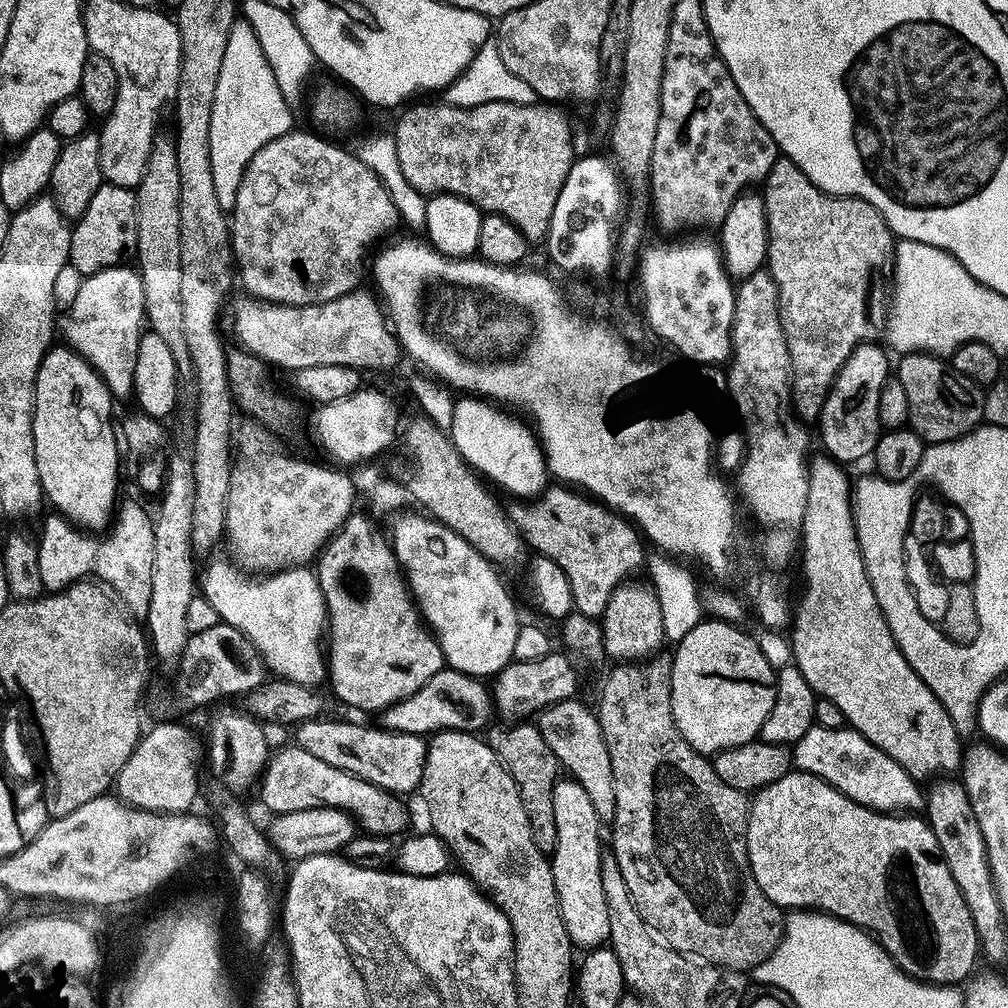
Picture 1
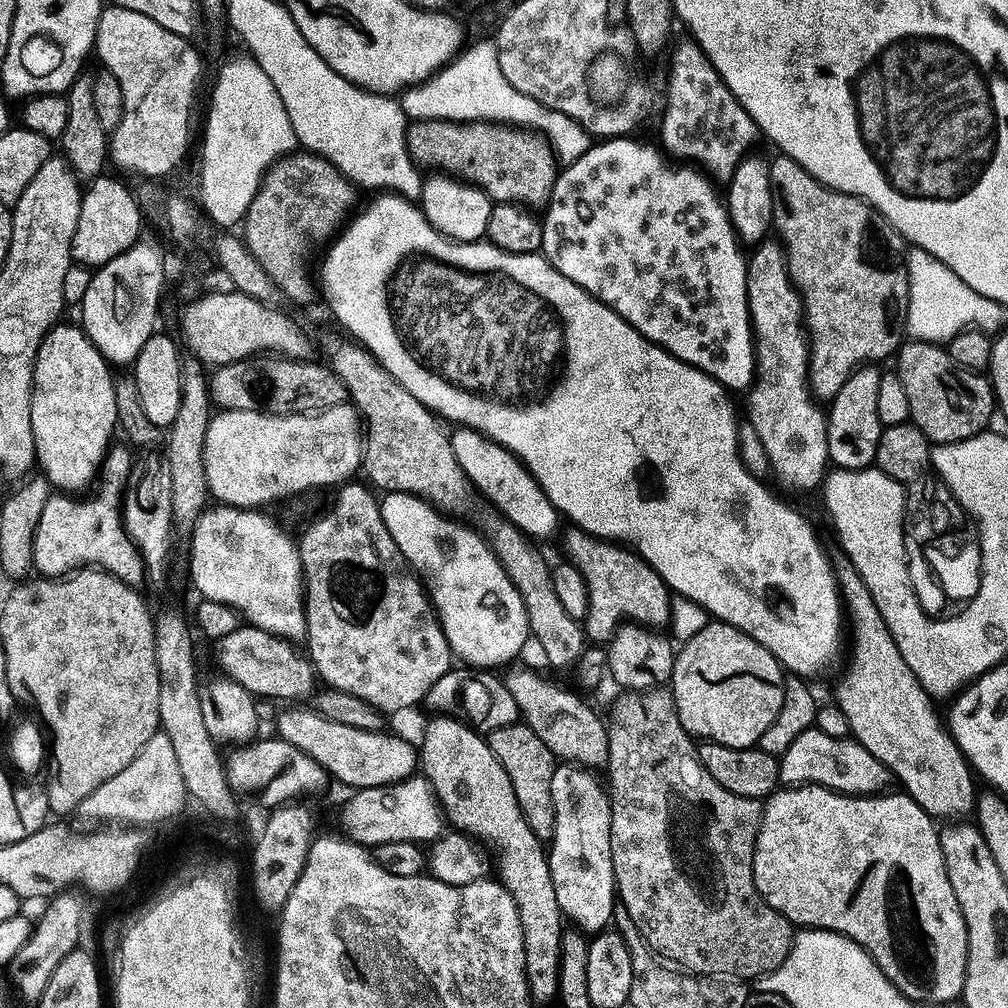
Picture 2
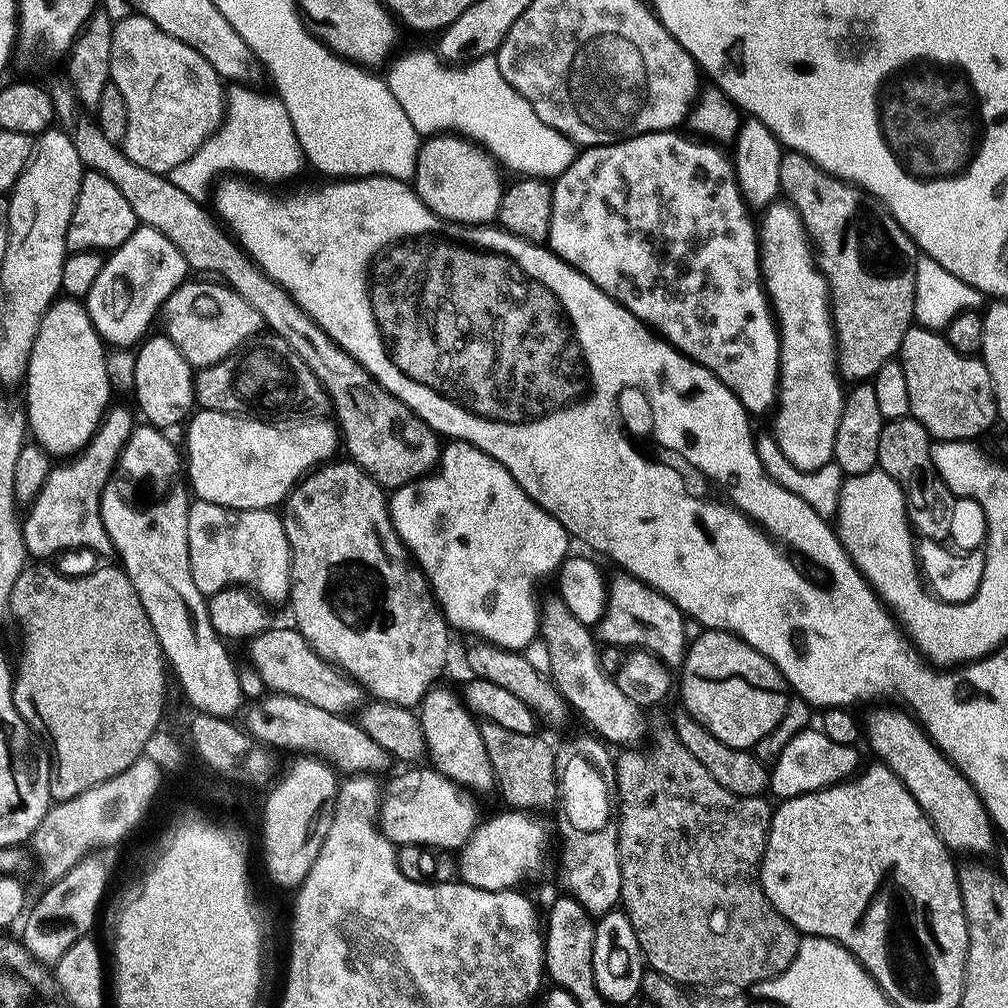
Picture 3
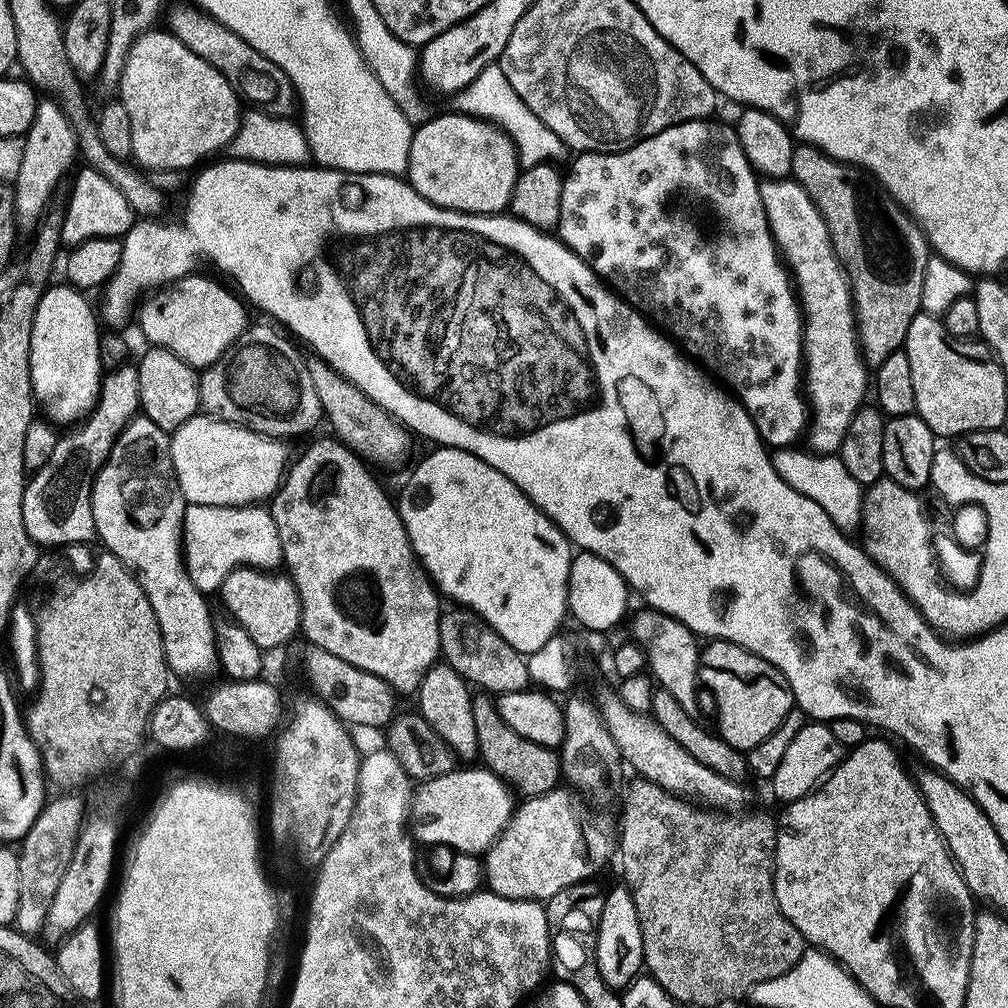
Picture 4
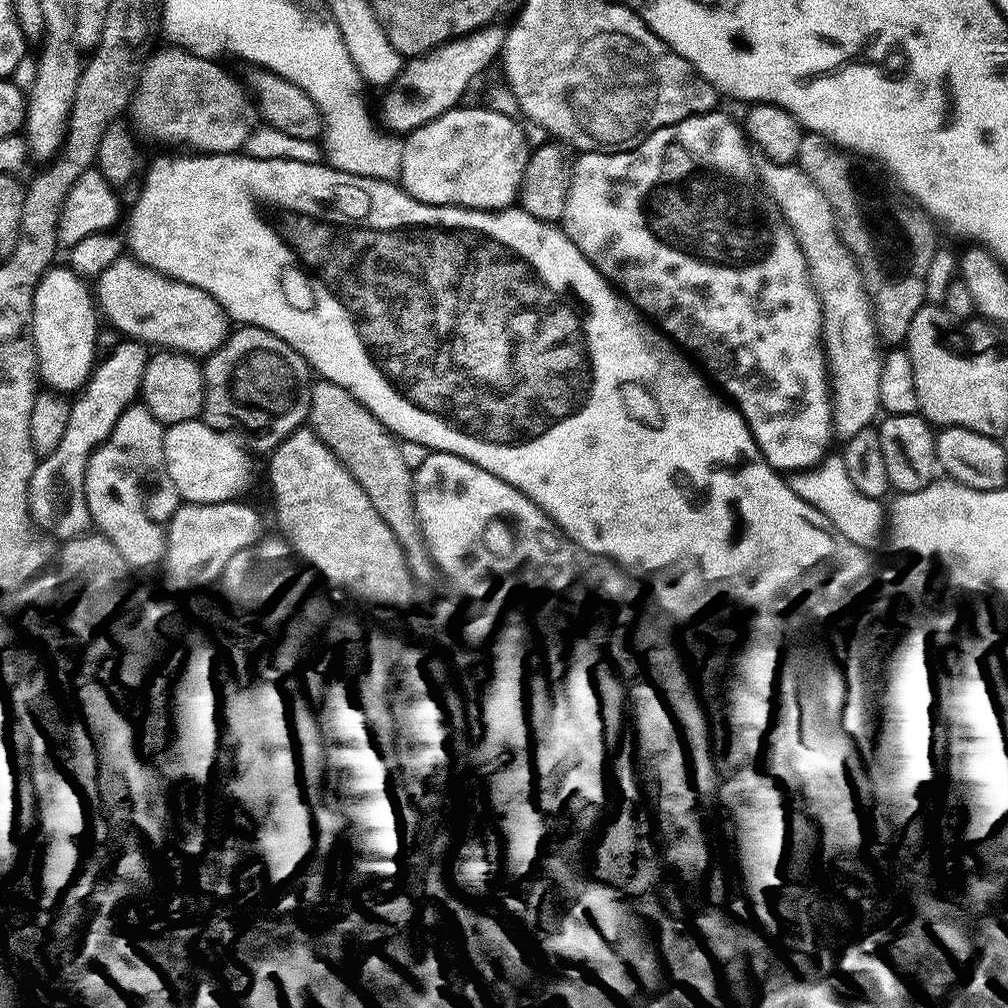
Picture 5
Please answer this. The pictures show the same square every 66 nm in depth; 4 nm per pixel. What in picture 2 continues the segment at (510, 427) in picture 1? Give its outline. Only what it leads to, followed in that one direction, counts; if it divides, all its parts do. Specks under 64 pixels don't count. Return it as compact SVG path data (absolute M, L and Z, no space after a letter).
M461 427L451 433L454 454L462 466L462 470L472 481L475 491L489 496L496 503L496 508L507 523L519 528L525 536L537 541L552 536L561 531L562 517L556 507L546 498L540 489L540 483L529 474L524 463L513 452L508 452L500 444L489 440L481 432L474 432L471 428Z

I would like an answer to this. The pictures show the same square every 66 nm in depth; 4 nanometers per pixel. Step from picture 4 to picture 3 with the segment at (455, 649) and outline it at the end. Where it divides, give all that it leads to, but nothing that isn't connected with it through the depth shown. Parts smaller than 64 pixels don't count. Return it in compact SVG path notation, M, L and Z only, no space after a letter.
M473 643L468 652L468 668L473 677L494 682L494 686L502 686L502 690L510 690L514 698L526 702L541 721L544 720L552 728L560 728L570 717L568 699L556 688L555 683L545 673L530 666L527 658L519 652L507 652L505 648L495 648L492 644Z

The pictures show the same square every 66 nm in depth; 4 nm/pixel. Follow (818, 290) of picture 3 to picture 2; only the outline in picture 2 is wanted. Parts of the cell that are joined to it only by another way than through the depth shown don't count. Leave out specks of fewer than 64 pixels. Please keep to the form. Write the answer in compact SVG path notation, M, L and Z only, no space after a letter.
M765 242L755 249L748 266L748 309L756 334L758 379L748 400L748 416L752 419L754 436L765 444L771 471L796 488L816 488L823 485L829 471L830 442L825 409L814 399L810 383L810 340L806 335L804 301L788 275L788 257L779 243Z

